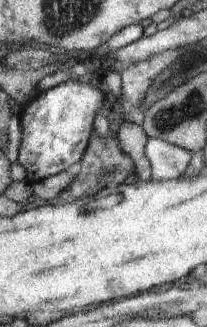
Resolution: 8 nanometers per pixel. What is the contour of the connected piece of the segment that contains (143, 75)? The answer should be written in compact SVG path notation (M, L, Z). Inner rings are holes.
M183 50L161 52L157 56L151 56L145 62L125 67L120 74L123 88L116 104L116 111L121 119L142 126L145 112L141 110L140 106L148 88L155 76L159 76L167 66L171 66L173 60L179 58L179 52L183 52Z

